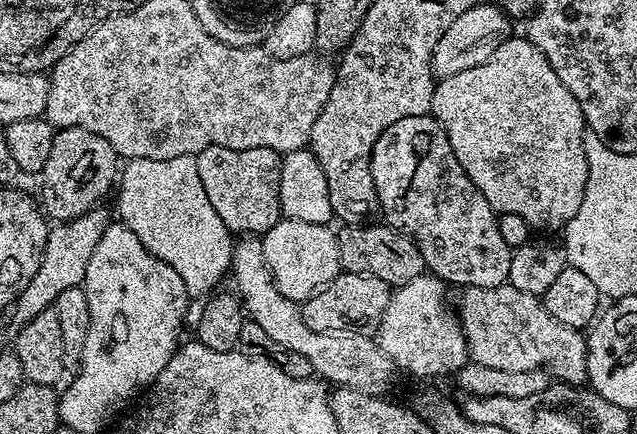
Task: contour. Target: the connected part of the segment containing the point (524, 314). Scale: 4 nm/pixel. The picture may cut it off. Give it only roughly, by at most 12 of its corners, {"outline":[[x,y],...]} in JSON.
{"outline":[[466,286],[476,365],[586,381],[586,335],[538,295]]}

